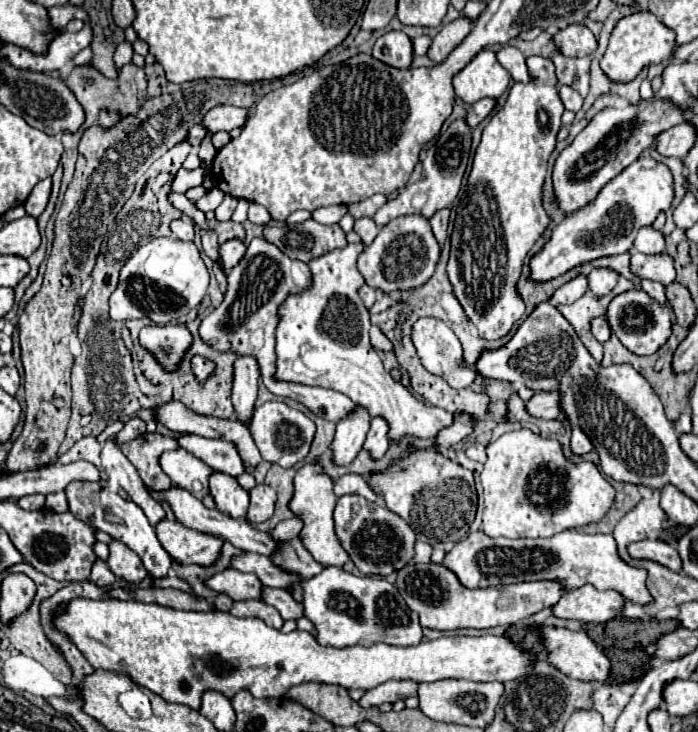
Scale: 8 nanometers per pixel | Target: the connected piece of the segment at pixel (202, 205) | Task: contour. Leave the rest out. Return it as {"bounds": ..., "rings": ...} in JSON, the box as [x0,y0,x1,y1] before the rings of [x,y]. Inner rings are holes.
{"bounds":[196,187,225,213],"rings":[[[215,187],[212,191],[208,192],[201,199],[197,200],[196,206],[204,213],[214,211],[222,202],[225,194]]]}

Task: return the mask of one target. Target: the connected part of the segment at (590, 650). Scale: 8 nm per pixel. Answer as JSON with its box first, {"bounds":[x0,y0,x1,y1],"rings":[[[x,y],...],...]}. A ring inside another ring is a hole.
{"bounds":[540,627,610,683],"rings":[[[540,627],[540,635],[544,639],[546,651],[548,651],[548,663],[560,669],[564,675],[580,681],[596,681],[596,683],[608,683],[610,679],[610,659],[604,653],[604,647],[594,643],[586,633],[574,633],[570,629],[552,629],[552,627]]]}

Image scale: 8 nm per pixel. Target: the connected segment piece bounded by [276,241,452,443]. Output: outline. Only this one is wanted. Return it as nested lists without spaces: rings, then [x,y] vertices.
[[[348,243],[344,249],[330,251],[318,259],[312,259],[308,263],[314,279],[312,287],[306,293],[300,295],[290,295],[284,305],[280,307],[280,323],[276,327],[276,355],[278,355],[278,371],[276,379],[282,381],[292,381],[300,385],[314,385],[314,387],[324,387],[332,389],[338,393],[348,395],[354,403],[364,407],[370,417],[384,417],[388,423],[388,439],[392,443],[402,443],[408,437],[418,437],[418,439],[428,439],[434,437],[436,431],[452,423],[452,413],[440,409],[440,407],[428,407],[422,401],[414,399],[410,391],[394,381],[390,373],[384,369],[376,349],[370,345],[368,331],[370,331],[370,315],[368,309],[364,307],[362,299],[358,297],[358,287],[364,285],[364,277],[360,275],[356,267],[358,255],[364,251],[364,243]]]

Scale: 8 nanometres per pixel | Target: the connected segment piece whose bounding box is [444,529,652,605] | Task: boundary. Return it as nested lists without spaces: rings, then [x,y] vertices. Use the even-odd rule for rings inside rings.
[[[570,529],[538,539],[492,539],[482,531],[476,531],[458,541],[454,549],[446,553],[444,565],[452,569],[468,589],[520,581],[558,581],[566,591],[570,591],[590,583],[600,591],[614,589],[636,605],[652,603],[652,595],[646,589],[648,573],[642,567],[632,567],[620,559],[612,535],[586,535]]]

